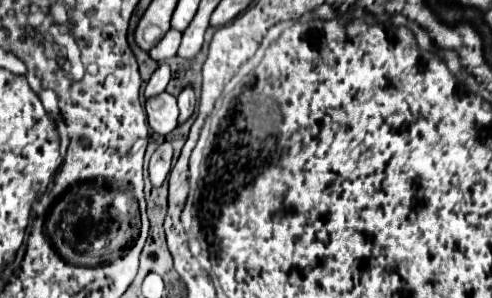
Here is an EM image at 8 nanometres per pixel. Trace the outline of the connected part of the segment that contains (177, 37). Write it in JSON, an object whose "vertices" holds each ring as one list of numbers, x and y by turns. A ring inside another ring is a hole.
{"vertices":[[169,30,169,32,163,36,163,40,161,40,155,48,151,48,149,54,151,54,151,58,157,60,157,62,165,62,165,60,177,56,179,44,181,44,181,32]]}

